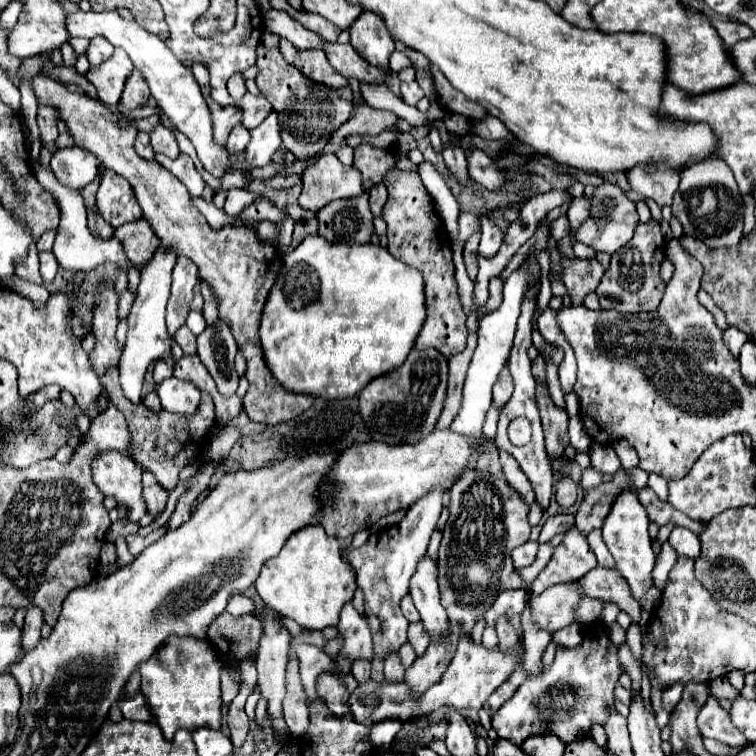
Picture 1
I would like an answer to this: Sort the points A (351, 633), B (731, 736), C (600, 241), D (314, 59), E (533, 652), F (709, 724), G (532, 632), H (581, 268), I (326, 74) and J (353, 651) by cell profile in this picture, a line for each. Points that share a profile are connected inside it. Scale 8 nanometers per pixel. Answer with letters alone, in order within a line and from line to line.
A J
B F
C
D I
E G
H

